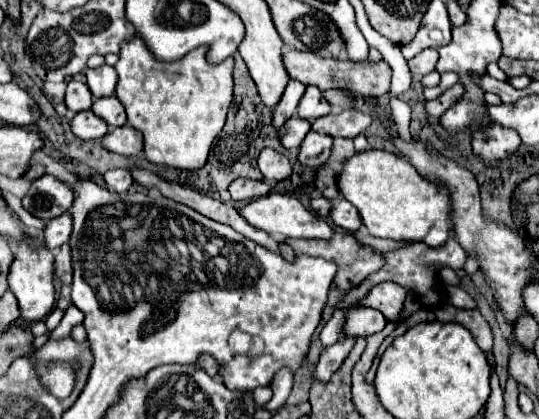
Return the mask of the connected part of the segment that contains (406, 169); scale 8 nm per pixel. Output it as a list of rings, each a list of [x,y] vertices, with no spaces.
[[[364,150],[350,156],[338,174],[338,190],[346,200],[338,200],[332,206],[330,218],[348,232],[356,232],[364,224],[372,236],[402,242],[426,242],[436,248],[446,242],[448,230],[452,230],[448,192],[422,178],[408,160],[392,152]]]

